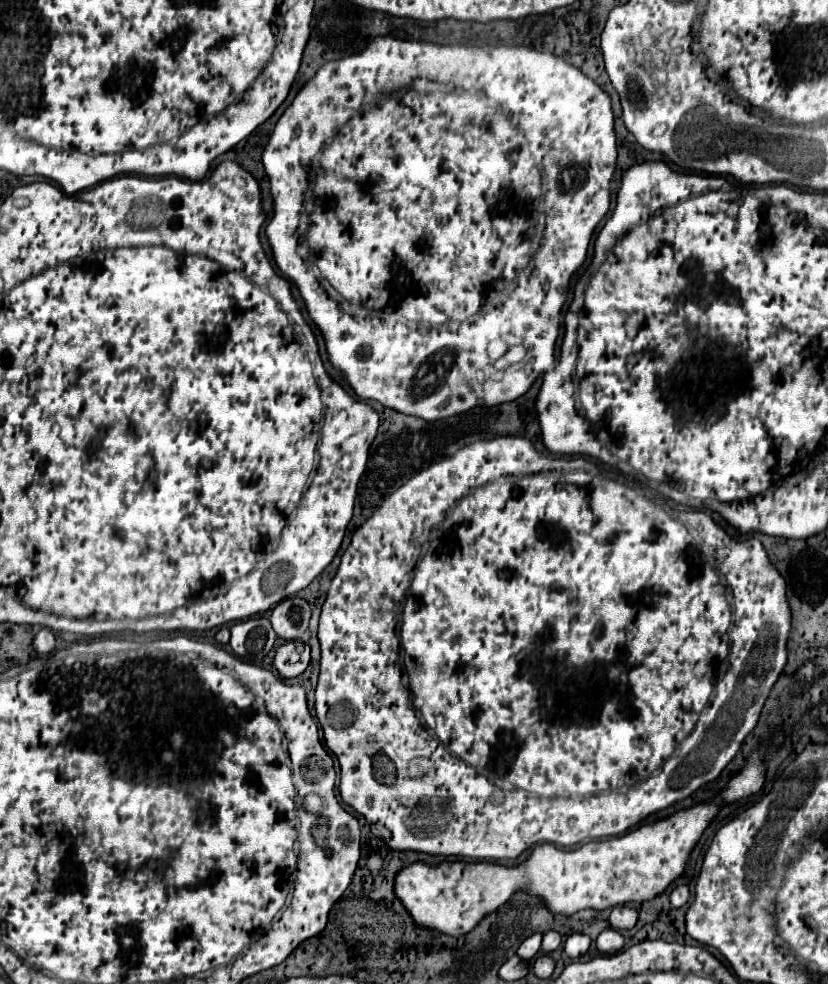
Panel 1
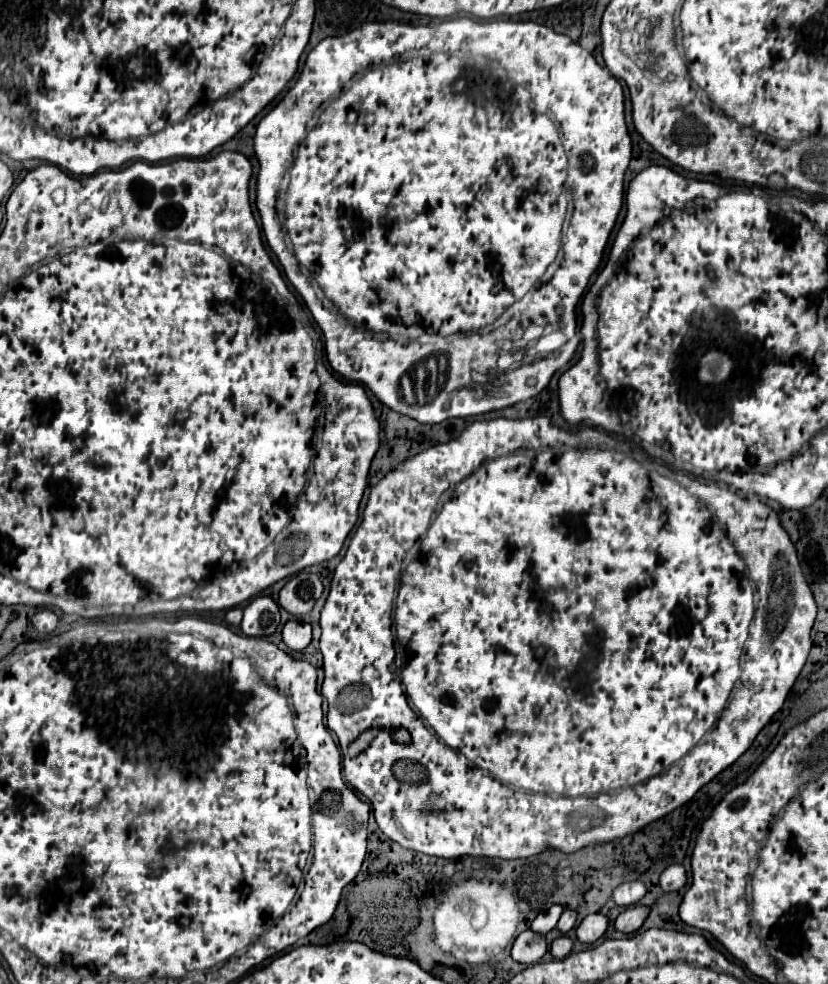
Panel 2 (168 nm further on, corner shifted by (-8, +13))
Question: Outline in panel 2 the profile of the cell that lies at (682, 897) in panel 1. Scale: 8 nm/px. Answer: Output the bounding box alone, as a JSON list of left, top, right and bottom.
[661,865,687,891]

